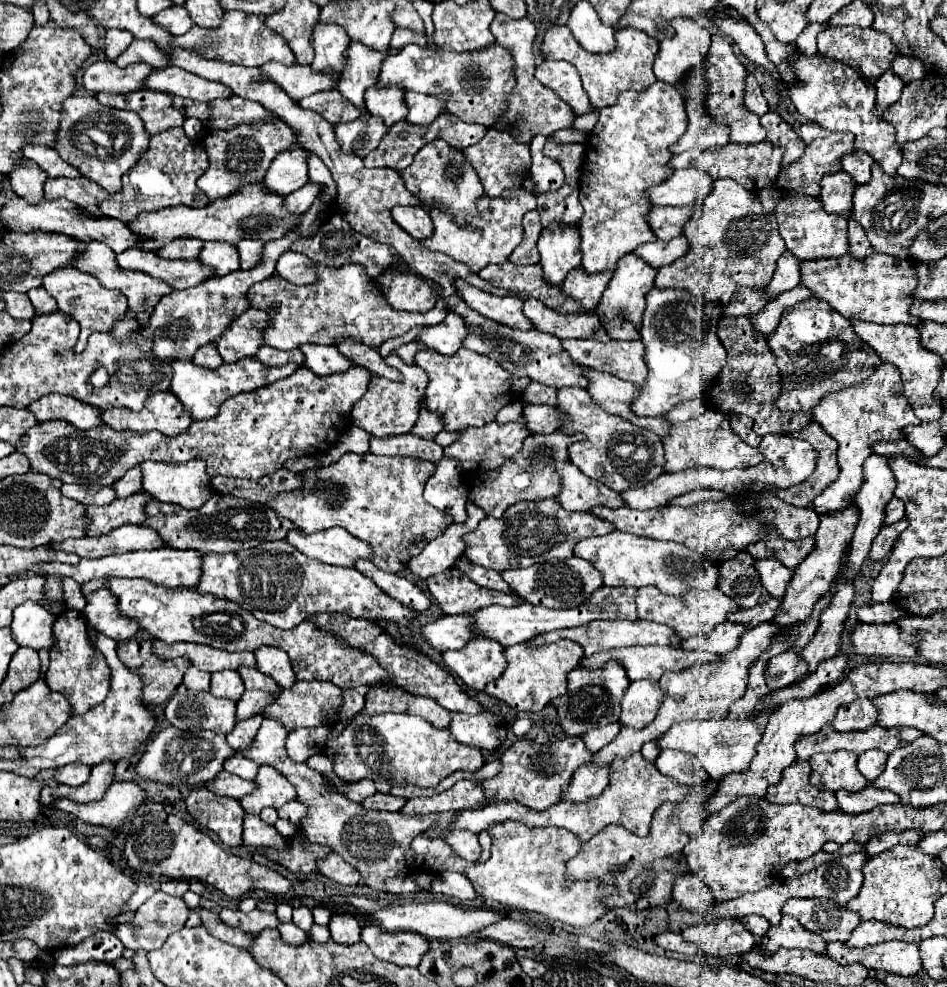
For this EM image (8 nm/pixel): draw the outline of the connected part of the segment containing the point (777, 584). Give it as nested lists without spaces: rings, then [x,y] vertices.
[[[774,559],[756,561],[756,569],[758,569],[758,573],[762,577],[762,585],[768,589],[768,593],[776,599],[782,599],[786,585],[792,579],[794,569],[788,569],[782,563],[776,563]]]

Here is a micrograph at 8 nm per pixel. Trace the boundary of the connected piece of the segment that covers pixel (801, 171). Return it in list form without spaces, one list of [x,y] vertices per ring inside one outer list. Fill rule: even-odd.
[[[806,123],[798,129],[798,135],[804,139],[806,143],[806,151],[804,155],[788,165],[776,179],[776,187],[780,191],[800,191],[804,195],[818,195],[818,189],[820,189],[820,179],[826,175],[826,173],[832,173],[832,171],[840,171],[840,159],[844,155],[848,155],[848,151],[854,149],[854,135],[852,133],[844,133],[844,131],[826,131],[824,127],[820,127],[818,123]]]

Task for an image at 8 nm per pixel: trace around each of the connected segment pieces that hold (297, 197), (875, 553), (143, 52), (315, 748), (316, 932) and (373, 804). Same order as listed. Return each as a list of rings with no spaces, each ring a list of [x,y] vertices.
[[[306,183],[304,187],[300,187],[298,191],[294,191],[292,195],[286,195],[286,207],[292,213],[306,213],[310,209],[310,205],[316,201],[316,197],[320,195],[322,187],[316,183]]]
[[[902,519],[902,521],[894,523],[894,525],[884,525],[884,527],[880,529],[878,537],[872,541],[872,549],[870,549],[870,553],[868,553],[868,559],[870,559],[872,563],[884,561],[884,559],[886,559],[886,555],[890,555],[890,551],[892,551],[892,545],[894,545],[896,537],[898,537],[906,527],[908,527],[906,519]]]
[[[134,39],[132,45],[124,53],[120,53],[114,63],[118,67],[128,67],[132,63],[148,63],[152,67],[166,67],[168,65],[168,57],[152,41]]]
[[[312,727],[290,731],[286,741],[286,751],[292,761],[306,761],[308,757],[324,751],[330,727]]]
[[[312,925],[312,929],[308,931],[308,939],[312,941],[318,941],[318,943],[324,943],[330,939],[330,933],[328,933],[328,927],[322,927],[322,925]]]
[[[376,793],[376,795],[362,801],[362,805],[366,809],[380,809],[380,811],[400,811],[404,807],[404,803],[406,803],[404,797],[384,795],[384,793]]]

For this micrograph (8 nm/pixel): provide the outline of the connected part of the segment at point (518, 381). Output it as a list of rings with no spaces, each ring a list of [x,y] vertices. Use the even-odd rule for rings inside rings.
[[[422,349],[414,357],[416,365],[428,373],[429,382],[424,394],[424,403],[430,411],[444,415],[444,429],[466,429],[482,427],[496,419],[496,413],[514,401],[522,399],[522,391],[530,383],[528,377],[516,377],[500,367],[490,357],[460,349],[456,355],[440,355],[432,349]]]

